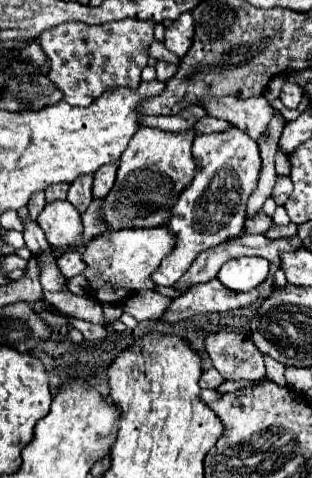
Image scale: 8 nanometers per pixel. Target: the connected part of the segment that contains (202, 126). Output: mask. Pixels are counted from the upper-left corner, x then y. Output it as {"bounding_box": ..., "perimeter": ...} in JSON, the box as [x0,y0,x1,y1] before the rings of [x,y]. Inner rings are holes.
{"bounding_box":[193,116,231,134],"perimeter":[[[203,116],[201,120],[197,120],[197,124],[193,128],[195,128],[197,134],[209,134],[209,132],[221,132],[227,126],[231,126],[231,124],[225,122],[225,120],[217,120],[217,118],[211,118],[211,116]]]}

